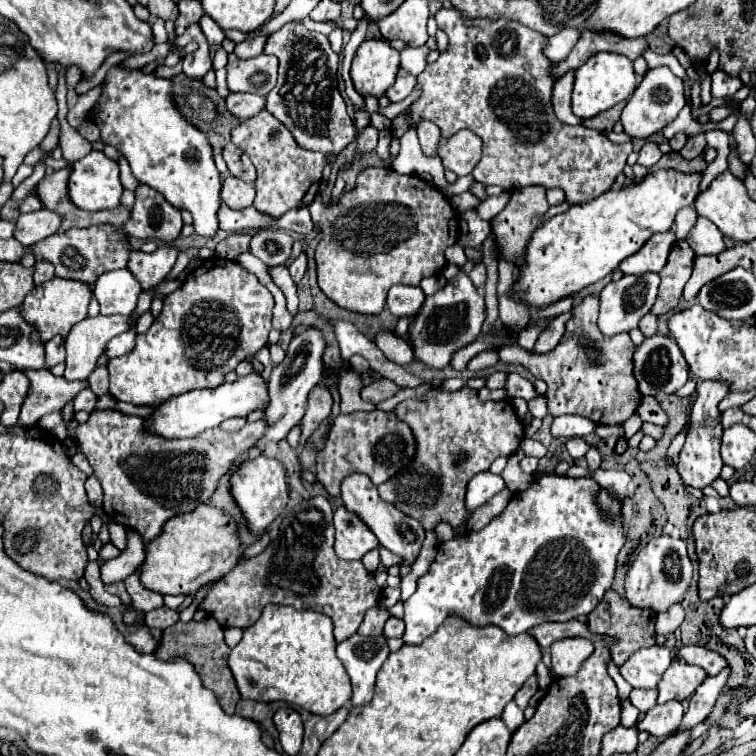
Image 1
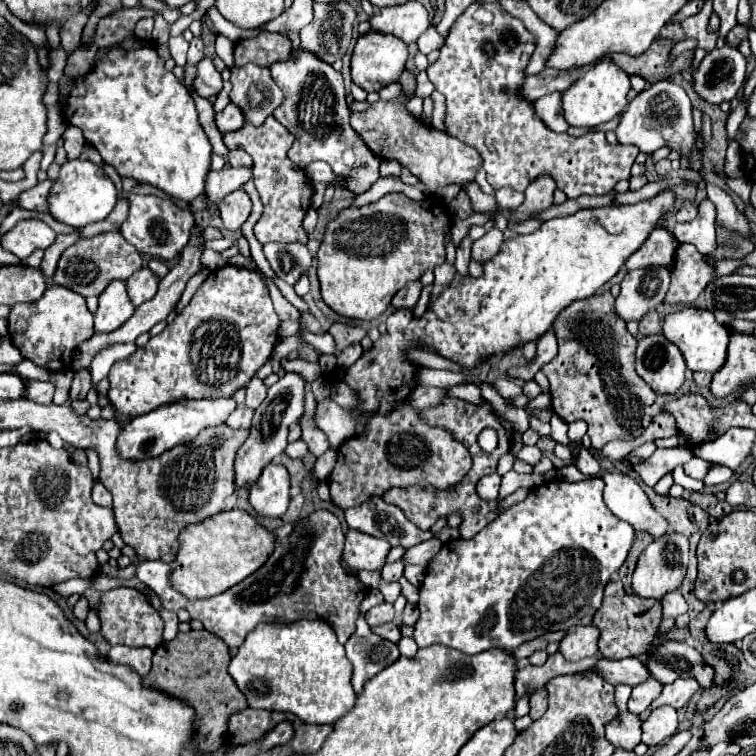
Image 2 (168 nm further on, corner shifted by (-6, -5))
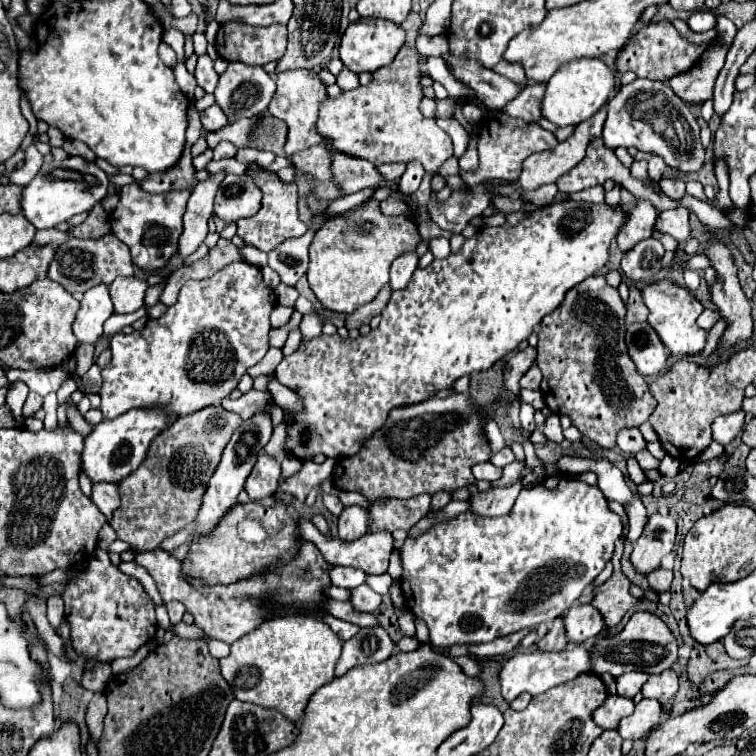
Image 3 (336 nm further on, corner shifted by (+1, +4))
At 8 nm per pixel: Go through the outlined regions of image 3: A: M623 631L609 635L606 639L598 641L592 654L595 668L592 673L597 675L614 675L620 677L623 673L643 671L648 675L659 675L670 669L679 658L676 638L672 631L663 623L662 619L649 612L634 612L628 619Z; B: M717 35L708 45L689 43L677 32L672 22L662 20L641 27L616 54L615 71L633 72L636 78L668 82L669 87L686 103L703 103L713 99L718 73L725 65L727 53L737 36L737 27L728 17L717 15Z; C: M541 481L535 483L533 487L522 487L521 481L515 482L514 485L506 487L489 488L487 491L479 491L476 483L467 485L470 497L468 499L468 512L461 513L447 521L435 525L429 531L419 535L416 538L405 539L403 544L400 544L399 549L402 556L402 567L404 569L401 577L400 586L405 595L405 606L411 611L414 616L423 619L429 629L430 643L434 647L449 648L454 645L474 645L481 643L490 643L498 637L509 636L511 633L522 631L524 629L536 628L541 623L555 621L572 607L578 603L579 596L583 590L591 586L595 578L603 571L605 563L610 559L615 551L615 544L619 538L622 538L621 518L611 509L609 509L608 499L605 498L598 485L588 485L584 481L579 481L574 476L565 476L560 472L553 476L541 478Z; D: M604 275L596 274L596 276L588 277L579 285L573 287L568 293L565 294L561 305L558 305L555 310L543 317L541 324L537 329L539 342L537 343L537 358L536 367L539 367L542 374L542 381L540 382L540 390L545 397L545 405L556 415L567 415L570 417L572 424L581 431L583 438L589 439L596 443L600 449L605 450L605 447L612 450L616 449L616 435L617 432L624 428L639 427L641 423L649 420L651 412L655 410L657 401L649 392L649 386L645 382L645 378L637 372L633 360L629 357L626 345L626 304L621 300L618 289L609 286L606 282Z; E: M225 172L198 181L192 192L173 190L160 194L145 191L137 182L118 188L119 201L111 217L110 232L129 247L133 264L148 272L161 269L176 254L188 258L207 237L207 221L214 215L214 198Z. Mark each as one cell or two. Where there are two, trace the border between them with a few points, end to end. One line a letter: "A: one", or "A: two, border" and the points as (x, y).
A: one
B: two, border (707, 45), (693, 64), (666, 80)
C: two, border (522, 487), (510, 510), (504, 515), (484, 517), (468, 512)
D: one
E: two, border (191, 192), (182, 215), (182, 228), (177, 241), (177, 253)

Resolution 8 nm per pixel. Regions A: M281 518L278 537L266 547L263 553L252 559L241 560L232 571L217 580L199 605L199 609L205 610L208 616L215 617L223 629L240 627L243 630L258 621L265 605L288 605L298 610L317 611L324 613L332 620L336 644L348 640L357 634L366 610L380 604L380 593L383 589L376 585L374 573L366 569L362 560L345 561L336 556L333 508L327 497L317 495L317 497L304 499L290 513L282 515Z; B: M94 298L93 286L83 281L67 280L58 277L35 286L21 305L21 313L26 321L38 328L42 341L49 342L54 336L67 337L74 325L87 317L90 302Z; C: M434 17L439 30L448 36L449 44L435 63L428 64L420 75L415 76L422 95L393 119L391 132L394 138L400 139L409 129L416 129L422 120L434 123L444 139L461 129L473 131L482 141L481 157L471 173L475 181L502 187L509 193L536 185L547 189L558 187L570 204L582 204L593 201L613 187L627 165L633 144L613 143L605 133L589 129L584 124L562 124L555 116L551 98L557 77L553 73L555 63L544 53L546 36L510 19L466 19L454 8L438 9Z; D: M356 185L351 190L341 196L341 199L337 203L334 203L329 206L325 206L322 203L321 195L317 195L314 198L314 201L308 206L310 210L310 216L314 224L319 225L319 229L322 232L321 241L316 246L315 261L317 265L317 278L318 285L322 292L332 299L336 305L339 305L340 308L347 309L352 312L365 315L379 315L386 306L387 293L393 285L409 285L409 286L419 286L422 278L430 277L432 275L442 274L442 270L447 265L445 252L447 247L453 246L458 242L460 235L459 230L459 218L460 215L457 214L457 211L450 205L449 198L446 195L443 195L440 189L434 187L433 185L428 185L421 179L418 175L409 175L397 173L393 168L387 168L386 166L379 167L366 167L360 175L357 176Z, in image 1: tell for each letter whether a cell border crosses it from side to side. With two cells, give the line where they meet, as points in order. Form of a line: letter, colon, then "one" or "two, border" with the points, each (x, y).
A: one
B: one
C: one
D: one

